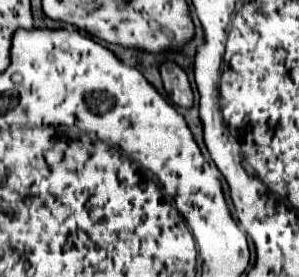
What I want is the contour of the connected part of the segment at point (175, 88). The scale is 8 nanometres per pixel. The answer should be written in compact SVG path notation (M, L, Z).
M164 63L160 67L160 73L162 73L164 89L170 95L170 99L176 105L180 105L180 107L190 109L192 103L194 103L194 93L190 89L190 83L188 83L186 73L178 65L174 65L174 63Z

